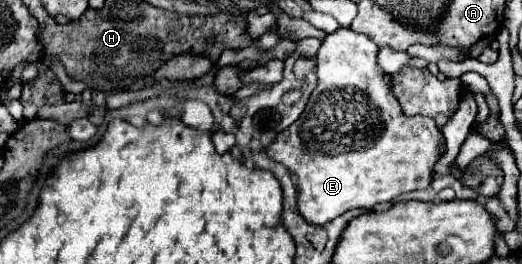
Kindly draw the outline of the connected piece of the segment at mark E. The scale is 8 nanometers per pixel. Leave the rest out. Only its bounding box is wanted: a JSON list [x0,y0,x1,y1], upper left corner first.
[268,30,444,224]

